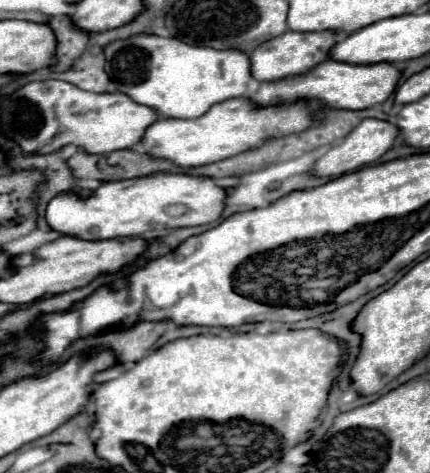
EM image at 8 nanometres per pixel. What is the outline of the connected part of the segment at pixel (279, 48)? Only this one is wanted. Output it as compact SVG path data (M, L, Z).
M285 31L279 37L273 37L261 43L249 55L251 61L251 77L257 81L277 81L281 77L293 77L293 73L305 73L305 69L313 69L329 57L329 49L337 43L335 33L293 33Z

